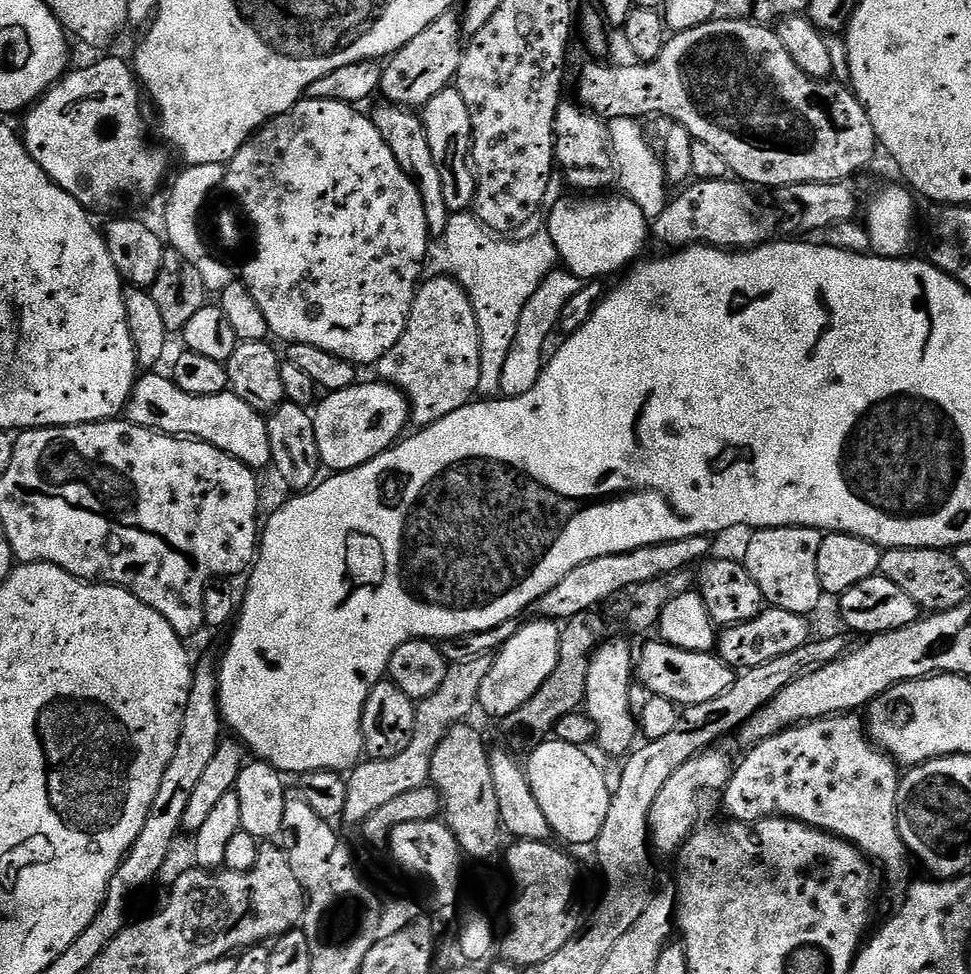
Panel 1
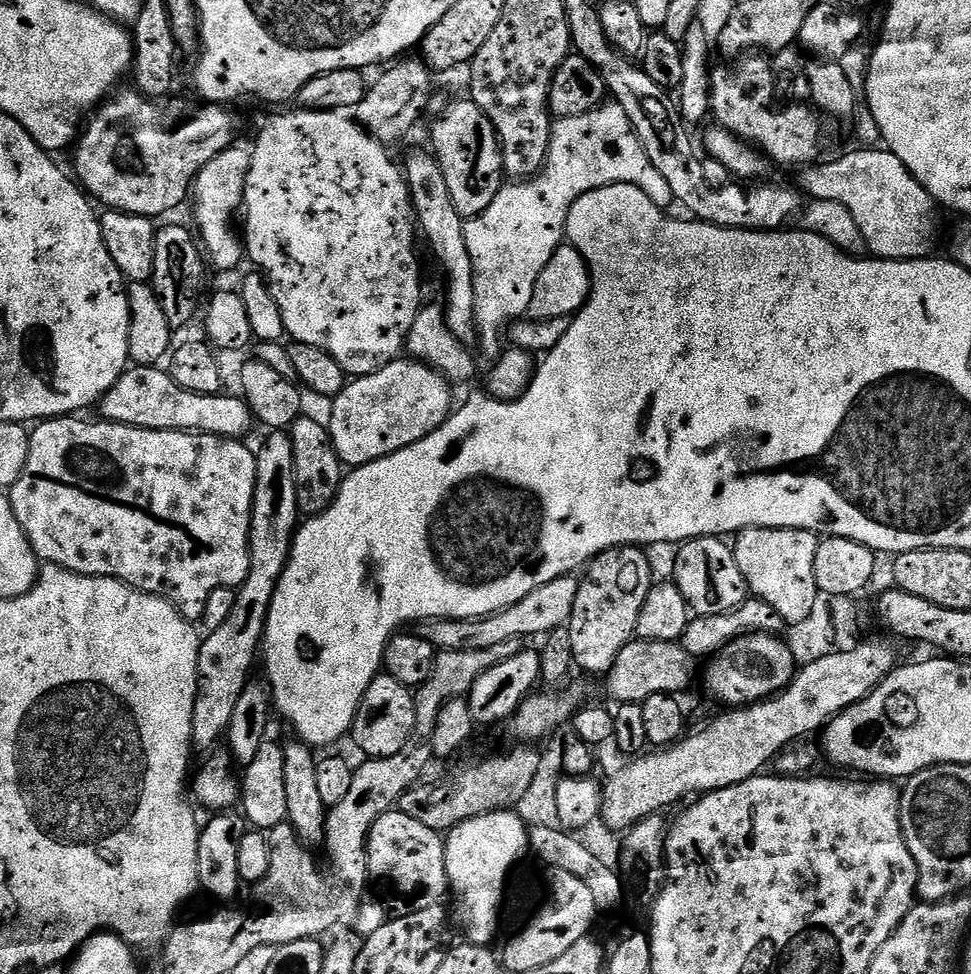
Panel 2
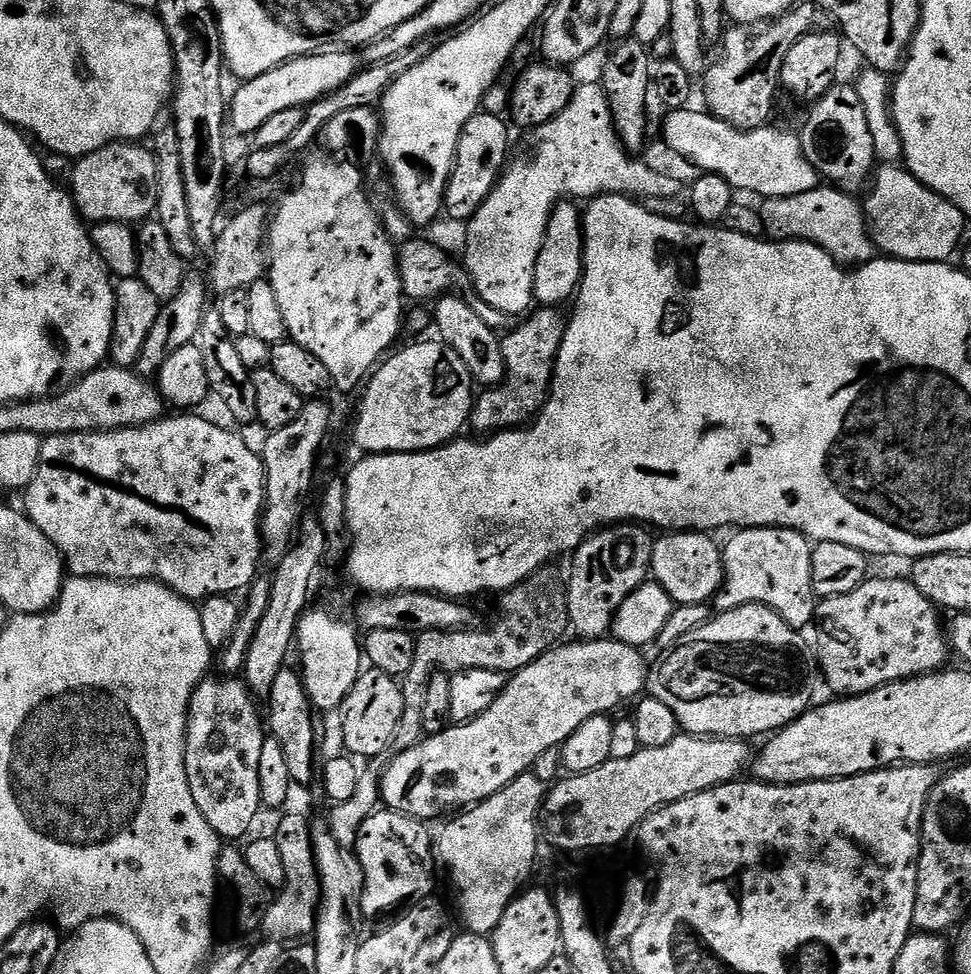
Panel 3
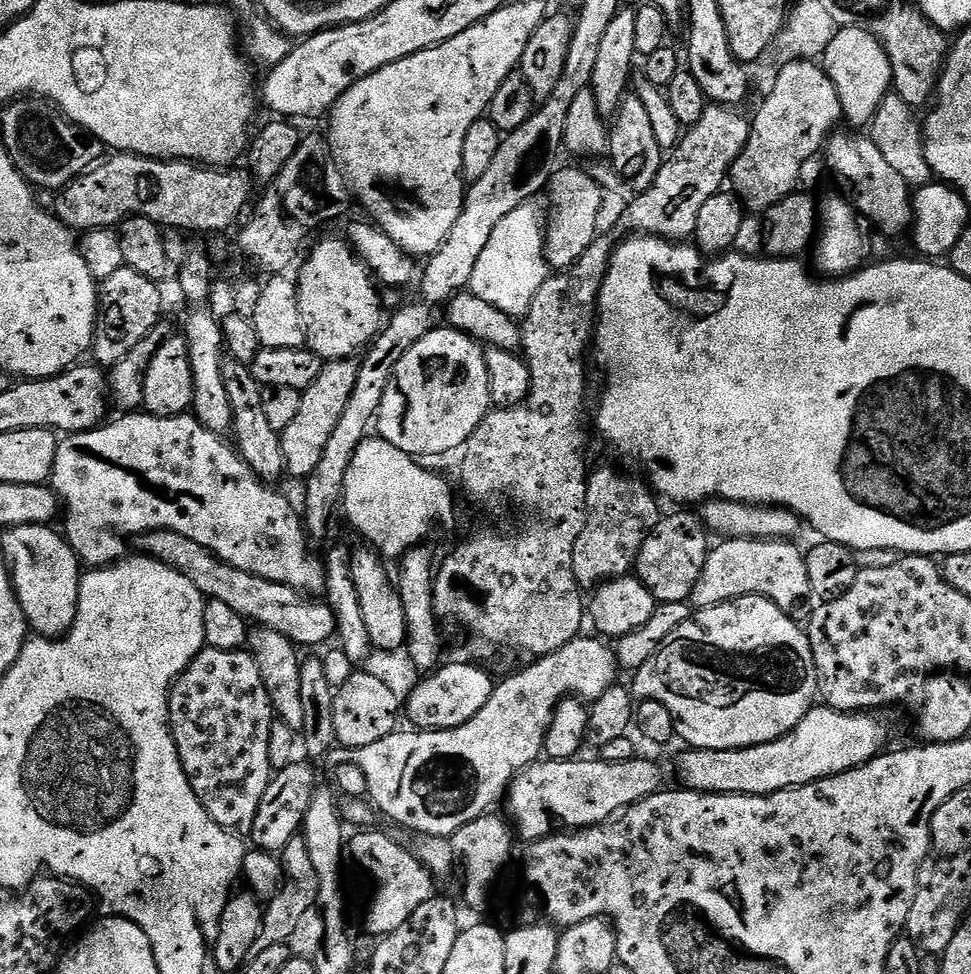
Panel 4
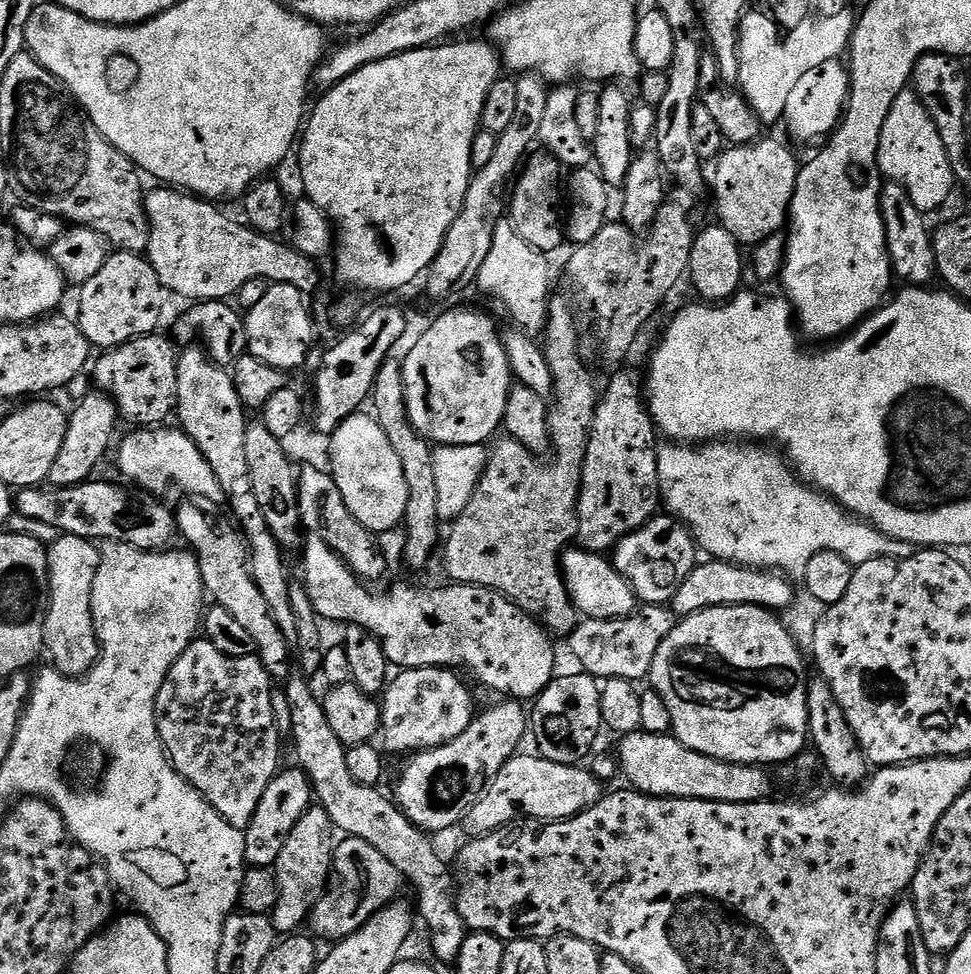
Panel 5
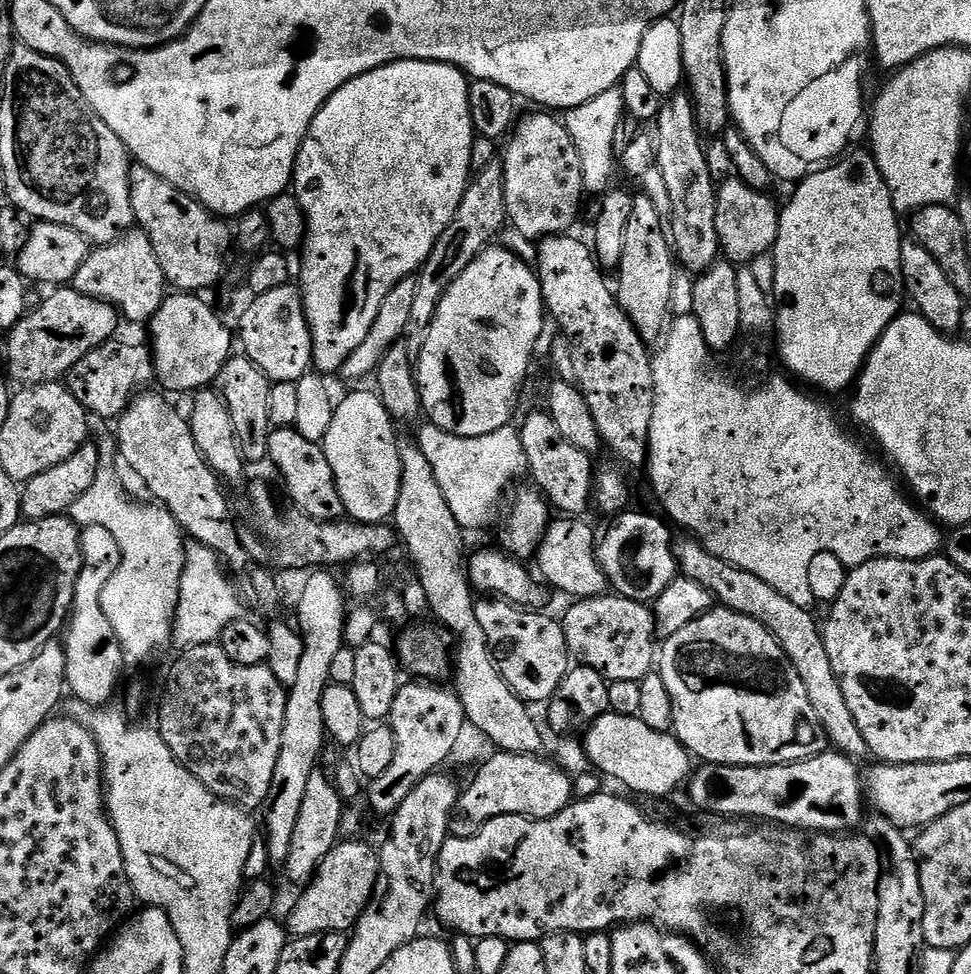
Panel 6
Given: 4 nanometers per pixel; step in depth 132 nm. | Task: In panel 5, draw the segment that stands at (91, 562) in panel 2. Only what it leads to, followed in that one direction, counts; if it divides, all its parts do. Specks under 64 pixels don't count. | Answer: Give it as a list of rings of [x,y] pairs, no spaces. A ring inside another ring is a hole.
[[[144,426],[121,439],[120,453],[116,456],[116,464],[120,472],[129,480],[129,485],[137,484],[137,489],[157,497],[167,497],[171,488],[181,488],[189,492],[189,497],[205,496],[208,500],[220,500],[222,493],[220,483],[214,478],[214,470],[210,470],[210,462],[202,456],[202,450],[194,446],[194,442],[179,427]],[[309,535],[303,541],[303,552],[302,579],[310,594],[310,602],[314,602],[317,617],[324,622],[337,620],[343,626],[357,626],[374,633],[384,645],[389,665],[397,669],[448,668],[456,666],[452,664],[465,664],[490,691],[501,692],[501,697],[517,702],[528,702],[538,697],[557,675],[556,648],[552,645],[553,637],[548,629],[493,588],[452,582],[447,585],[449,588],[432,588],[423,592],[412,584],[396,584],[389,592],[376,593],[353,574],[348,563],[337,552],[330,550],[322,538]]]

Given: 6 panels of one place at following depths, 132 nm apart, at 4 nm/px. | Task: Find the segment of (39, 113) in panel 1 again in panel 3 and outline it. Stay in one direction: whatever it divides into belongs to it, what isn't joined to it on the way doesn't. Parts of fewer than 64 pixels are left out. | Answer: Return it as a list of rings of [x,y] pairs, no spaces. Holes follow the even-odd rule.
[[[352,50],[313,52],[311,56],[287,60],[274,70],[266,70],[266,74],[258,74],[258,78],[243,81],[233,96],[231,93],[230,107],[226,112],[231,131],[245,138],[251,137],[262,126],[262,122],[268,121],[281,110],[306,109],[340,87],[346,86],[361,67],[362,63],[356,56],[359,55]]]

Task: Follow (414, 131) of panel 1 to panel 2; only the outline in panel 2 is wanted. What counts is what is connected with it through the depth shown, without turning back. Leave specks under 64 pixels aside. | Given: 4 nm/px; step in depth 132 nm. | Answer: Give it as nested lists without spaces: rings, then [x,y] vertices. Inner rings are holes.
[[[427,147],[416,148],[413,152],[408,152],[402,159],[402,171],[404,181],[408,184],[408,196],[412,199],[412,210],[415,223],[418,225],[418,232],[421,237],[428,239],[428,244],[432,247],[432,252],[436,255],[438,263],[444,267],[444,272],[448,275],[448,304],[443,305],[446,326],[450,328],[450,334],[458,338],[465,344],[471,345],[477,339],[476,330],[476,310],[474,308],[474,290],[472,282],[472,263],[466,250],[466,238],[464,237],[465,217],[454,210],[454,202],[450,202],[450,192],[446,190],[446,180],[442,178],[442,170],[438,166],[435,155]]]

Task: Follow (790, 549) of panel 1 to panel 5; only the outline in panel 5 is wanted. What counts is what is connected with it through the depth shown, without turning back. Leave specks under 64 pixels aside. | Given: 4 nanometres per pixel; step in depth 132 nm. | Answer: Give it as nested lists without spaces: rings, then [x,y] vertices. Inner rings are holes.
[[[715,558],[697,563],[696,569],[678,586],[678,594],[670,602],[670,607],[677,617],[693,616],[704,608],[725,608],[731,604],[753,604],[759,608],[780,610],[792,604],[793,581],[775,570],[757,570],[745,568],[739,564],[730,564],[727,560]]]

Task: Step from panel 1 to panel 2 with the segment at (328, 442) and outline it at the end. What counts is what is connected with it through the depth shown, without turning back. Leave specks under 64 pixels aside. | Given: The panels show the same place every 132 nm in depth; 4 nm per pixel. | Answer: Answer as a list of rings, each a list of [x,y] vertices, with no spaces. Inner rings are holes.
[[[411,358],[391,360],[374,374],[349,379],[331,401],[332,413],[326,419],[341,465],[349,469],[360,468],[438,430],[454,411],[451,390],[449,381],[440,373]]]

